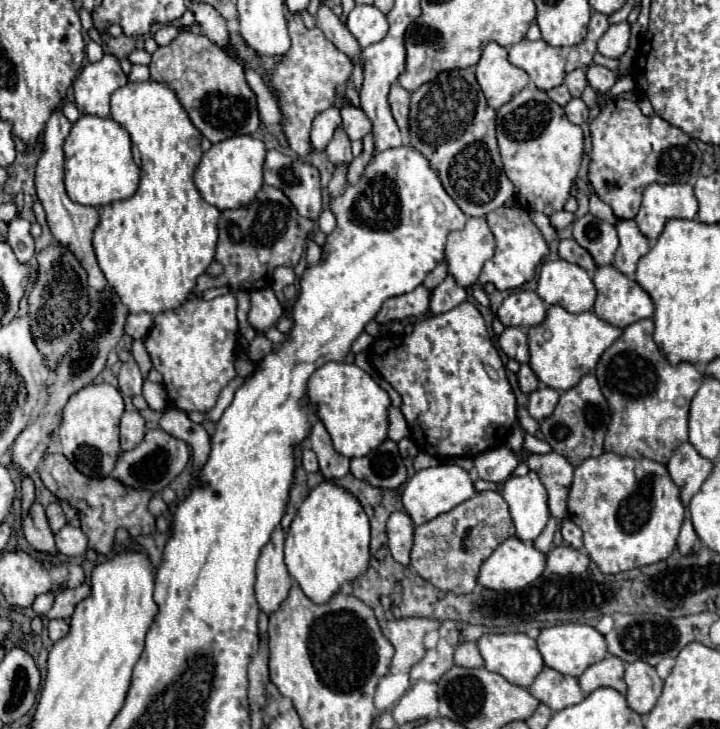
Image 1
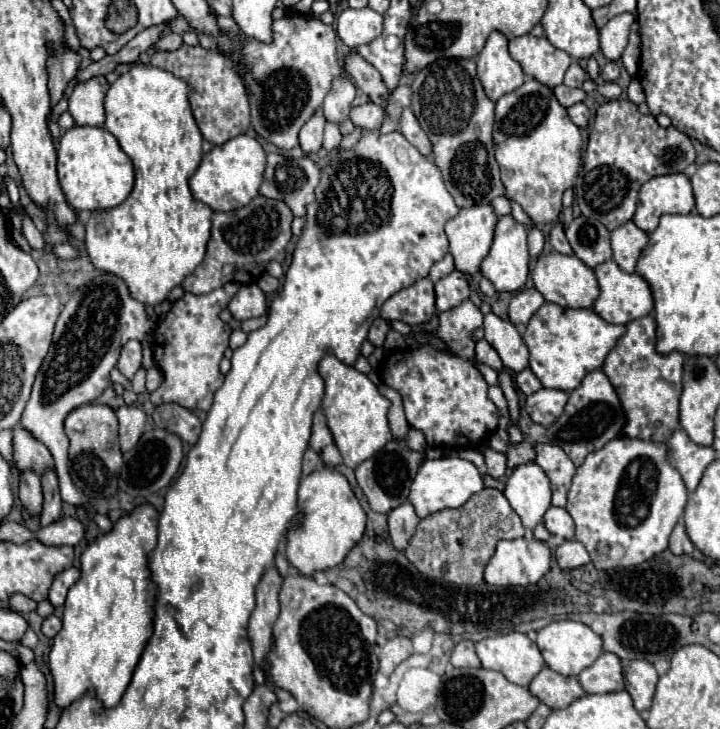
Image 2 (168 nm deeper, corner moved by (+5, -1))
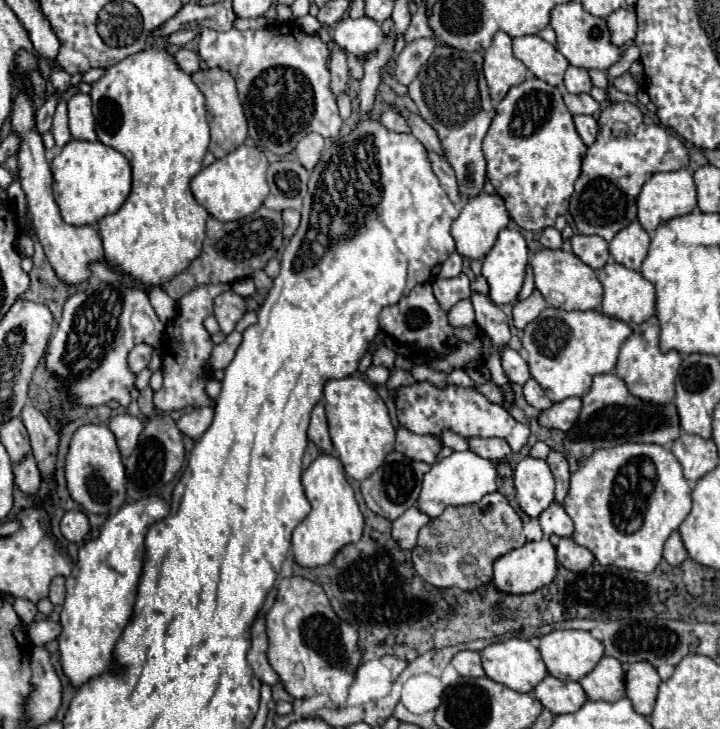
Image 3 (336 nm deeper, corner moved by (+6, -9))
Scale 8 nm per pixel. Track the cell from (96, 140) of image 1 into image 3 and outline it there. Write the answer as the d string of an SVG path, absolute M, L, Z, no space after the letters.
M72 140L52 160L54 198L62 218L72 226L96 224L100 218L114 214L128 198L132 184L132 168L128 160L102 142Z

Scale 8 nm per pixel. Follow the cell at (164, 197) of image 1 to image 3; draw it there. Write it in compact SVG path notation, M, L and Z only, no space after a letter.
M154 46L110 66L104 78L92 84L90 96L98 140L124 154L132 166L132 190L128 200L118 212L108 214L98 222L104 258L108 264L148 288L164 286L200 256L206 238L208 212L190 192L190 180L202 170L202 158L210 142L204 96L190 76L178 68L174 56L168 50L158 50Z

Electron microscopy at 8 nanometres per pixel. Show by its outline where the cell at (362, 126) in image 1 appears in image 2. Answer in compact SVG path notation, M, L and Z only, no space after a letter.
M367 102L363 106L351 108L349 118L355 126L363 128L363 130L373 130L373 128L381 128L383 120L385 120L385 108L373 102Z

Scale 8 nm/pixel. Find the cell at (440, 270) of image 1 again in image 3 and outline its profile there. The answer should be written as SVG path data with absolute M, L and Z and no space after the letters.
M458 252L450 254L448 260L442 264L442 270L438 274L438 278L454 278L462 272L462 256Z

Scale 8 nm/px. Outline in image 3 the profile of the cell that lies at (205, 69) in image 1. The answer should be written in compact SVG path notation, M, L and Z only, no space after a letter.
M208 68L208 70L198 70L192 74L192 82L200 88L200 92L206 96L206 118L210 124L210 134L212 134L212 142L208 146L208 150L216 156L216 158L224 158L224 154L232 152L234 148L238 148L240 144L244 144L246 136L248 136L248 126L246 126L246 118L244 118L244 110L236 92L236 82L234 78L224 72L222 68Z

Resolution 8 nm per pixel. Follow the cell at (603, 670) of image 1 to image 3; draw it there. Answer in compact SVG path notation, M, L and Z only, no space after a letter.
M604 656L596 668L580 680L588 700L616 702L626 696L624 692L624 670L616 658Z

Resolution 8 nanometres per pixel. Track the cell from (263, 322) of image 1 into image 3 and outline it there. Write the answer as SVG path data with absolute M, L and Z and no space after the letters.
M224 292L214 302L214 316L224 334L230 334L236 322L246 314L246 300L236 292Z

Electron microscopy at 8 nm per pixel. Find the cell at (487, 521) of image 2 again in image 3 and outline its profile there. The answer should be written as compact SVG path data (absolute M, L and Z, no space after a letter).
M492 492L472 506L444 510L440 518L432 518L418 534L418 544L412 550L412 564L420 578L436 588L476 590L492 580L496 556L502 556L524 542L520 516L500 492Z

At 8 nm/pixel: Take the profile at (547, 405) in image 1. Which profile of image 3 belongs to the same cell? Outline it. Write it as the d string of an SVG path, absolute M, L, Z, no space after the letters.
M566 398L562 402L552 404L552 408L540 412L540 426L550 428L550 430L560 430L566 432L572 428L572 422L576 422L578 412L580 412L580 398Z

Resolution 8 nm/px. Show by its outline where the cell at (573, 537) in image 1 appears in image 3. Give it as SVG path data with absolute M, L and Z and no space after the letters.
M552 502L552 506L548 506L548 510L544 510L544 514L538 518L542 530L544 530L544 536L560 536L560 538L568 538L572 536L572 520L568 518L568 514L564 512L564 508L556 502Z

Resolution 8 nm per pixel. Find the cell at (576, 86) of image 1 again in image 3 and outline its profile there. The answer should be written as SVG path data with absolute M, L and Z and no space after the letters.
M570 66L564 74L564 86L568 92L572 94L582 94L582 92L590 92L592 88L592 82L590 82L590 76L588 76L588 70L584 68L576 68L576 66Z

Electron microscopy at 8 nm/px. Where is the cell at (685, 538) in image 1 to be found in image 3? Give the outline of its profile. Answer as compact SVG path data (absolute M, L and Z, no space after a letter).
M672 532L672 536L664 544L664 560L672 566L680 566L688 558L688 552L680 540L678 532Z

